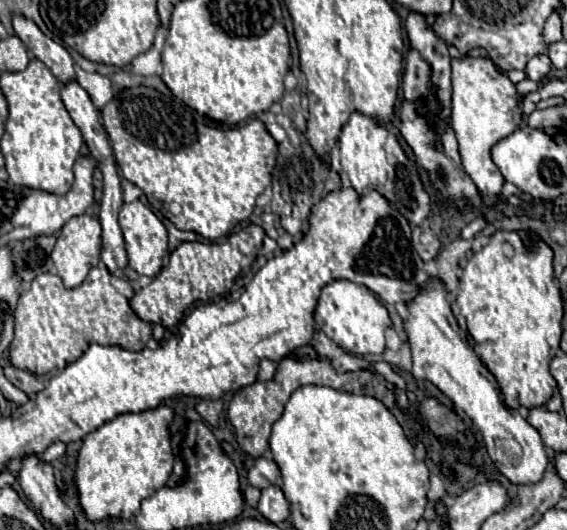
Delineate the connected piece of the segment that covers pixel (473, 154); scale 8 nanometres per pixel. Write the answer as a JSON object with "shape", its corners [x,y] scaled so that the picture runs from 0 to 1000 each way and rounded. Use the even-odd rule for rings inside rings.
{"shape":[[[862,106],[799,109],[795,132],[795,242],[810,268],[817,317],[848,362],[877,370],[891,340],[866,302],[866,275],[884,260],[898,257],[915,238],[922,215],[919,177],[912,174],[908,158],[894,147],[894,140],[884,136]]]}

